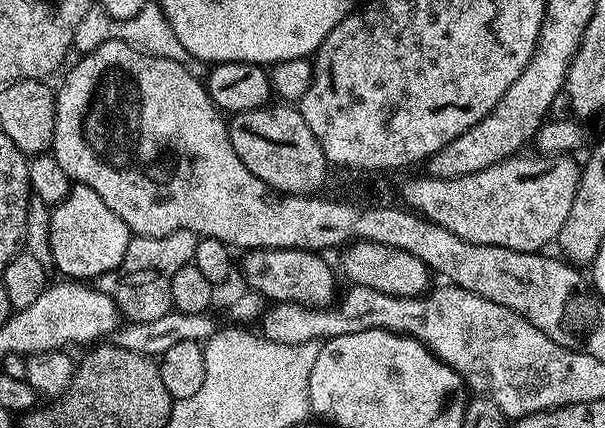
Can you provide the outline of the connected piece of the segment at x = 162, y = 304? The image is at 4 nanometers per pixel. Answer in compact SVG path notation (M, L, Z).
M176 231L163 238L139 235L130 238L127 253L120 267L103 273L95 281L97 290L102 291L115 301L126 320L155 321L155 317L163 317L171 310L171 277L179 273L179 269L193 263L199 236L193 231Z

